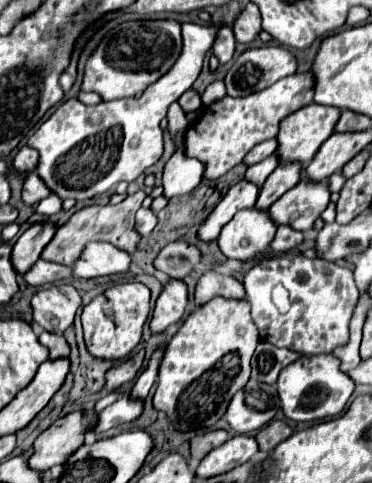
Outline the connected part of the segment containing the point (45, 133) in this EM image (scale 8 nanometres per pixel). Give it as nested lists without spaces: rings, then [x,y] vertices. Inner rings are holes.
[[[183,23],[183,51],[175,65],[147,91],[139,97],[131,99],[117,99],[117,101],[105,101],[95,107],[83,105],[77,99],[65,101],[35,133],[29,137],[27,145],[39,151],[39,161],[35,167],[35,173],[41,177],[41,181],[49,187],[51,193],[59,195],[61,199],[91,199],[95,195],[107,193],[113,185],[119,181],[135,181],[147,167],[155,165],[159,157],[163,155],[163,131],[159,127],[159,121],[167,115],[167,109],[173,101],[177,101],[201,73],[205,53],[213,47],[213,41],[217,37],[217,31],[223,27],[223,23],[211,23],[211,25],[195,25],[195,23]]]

